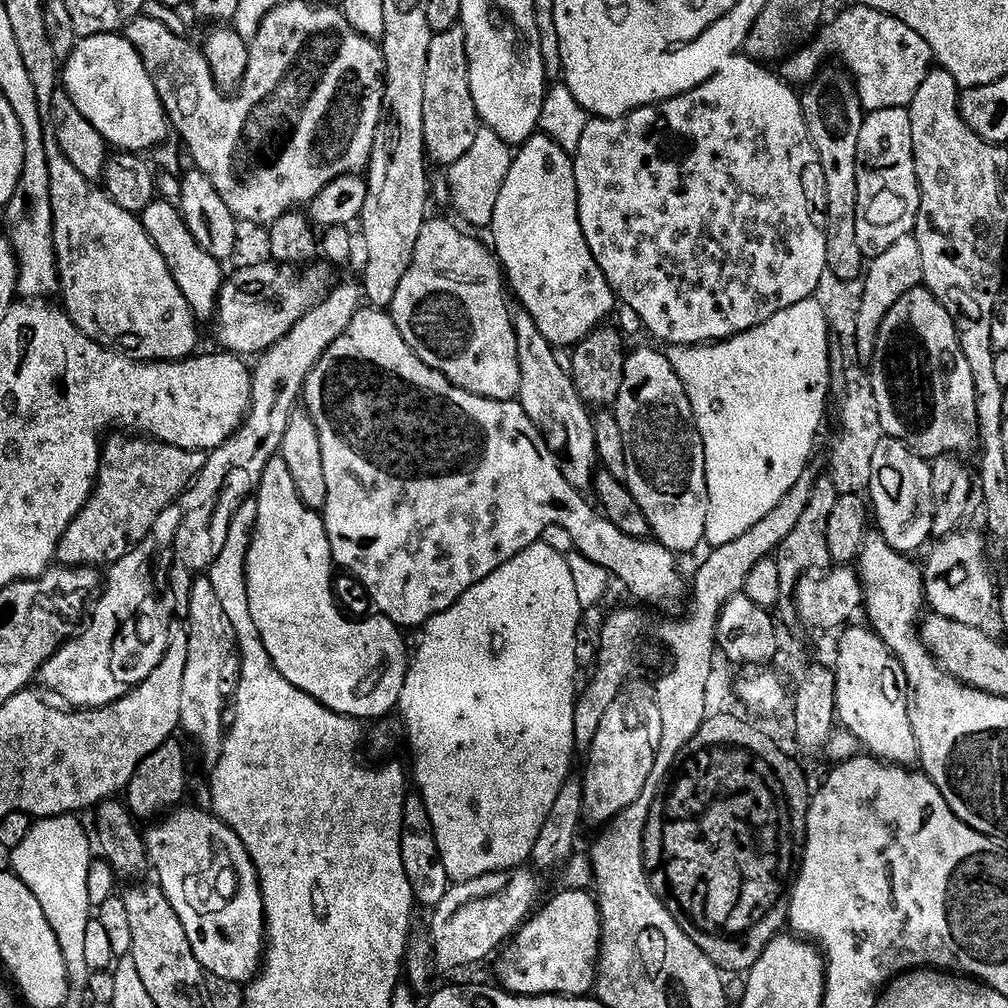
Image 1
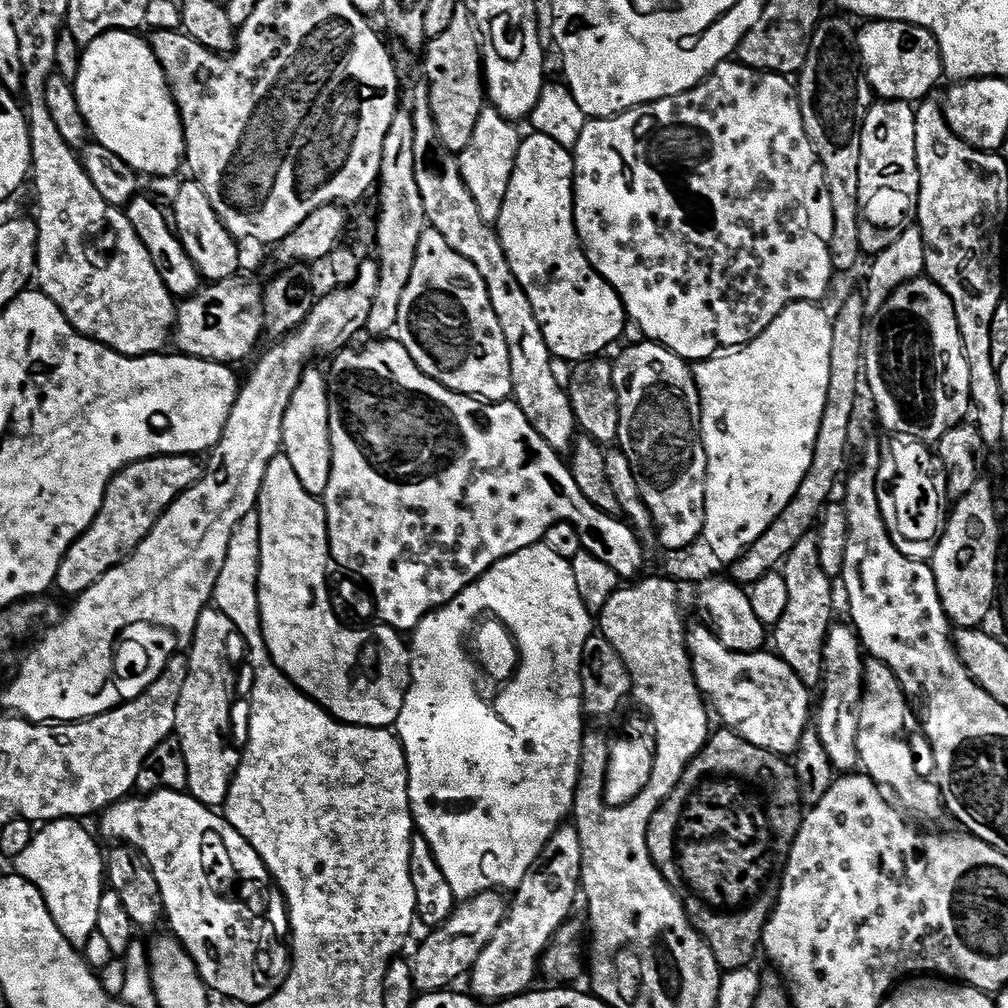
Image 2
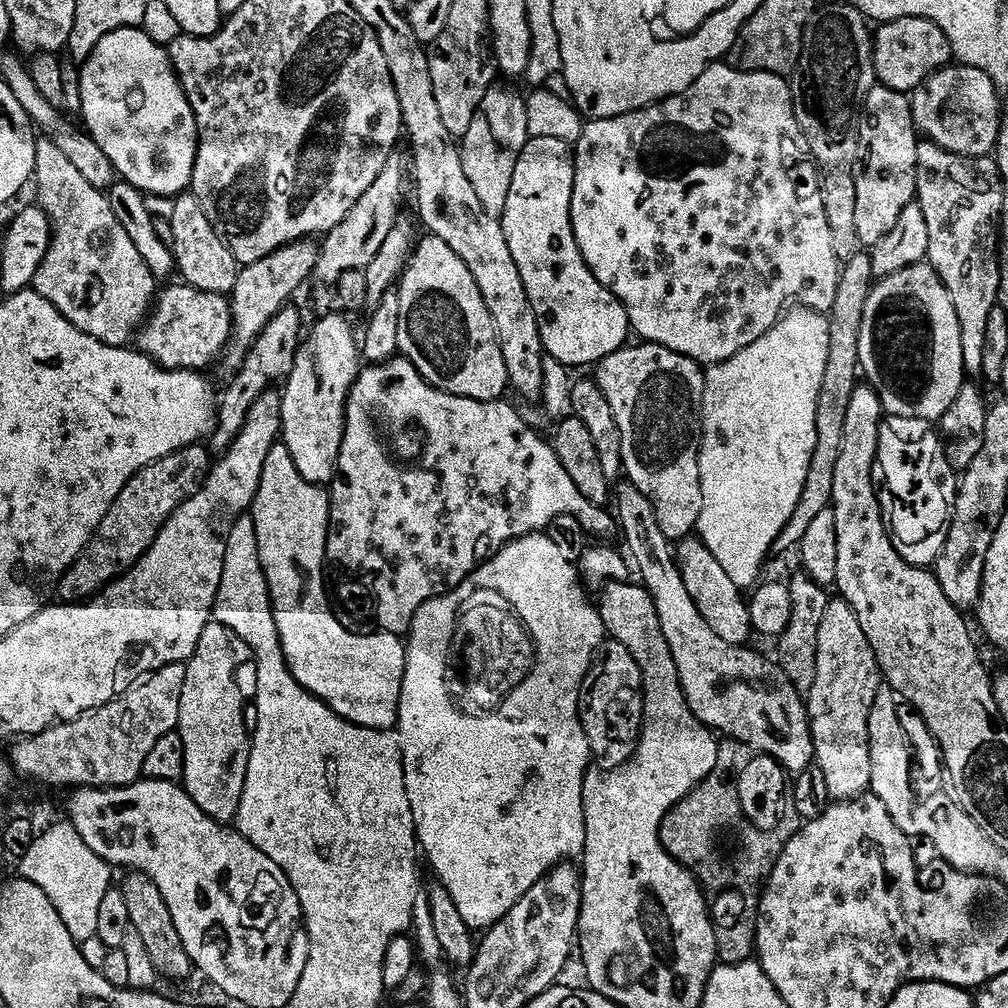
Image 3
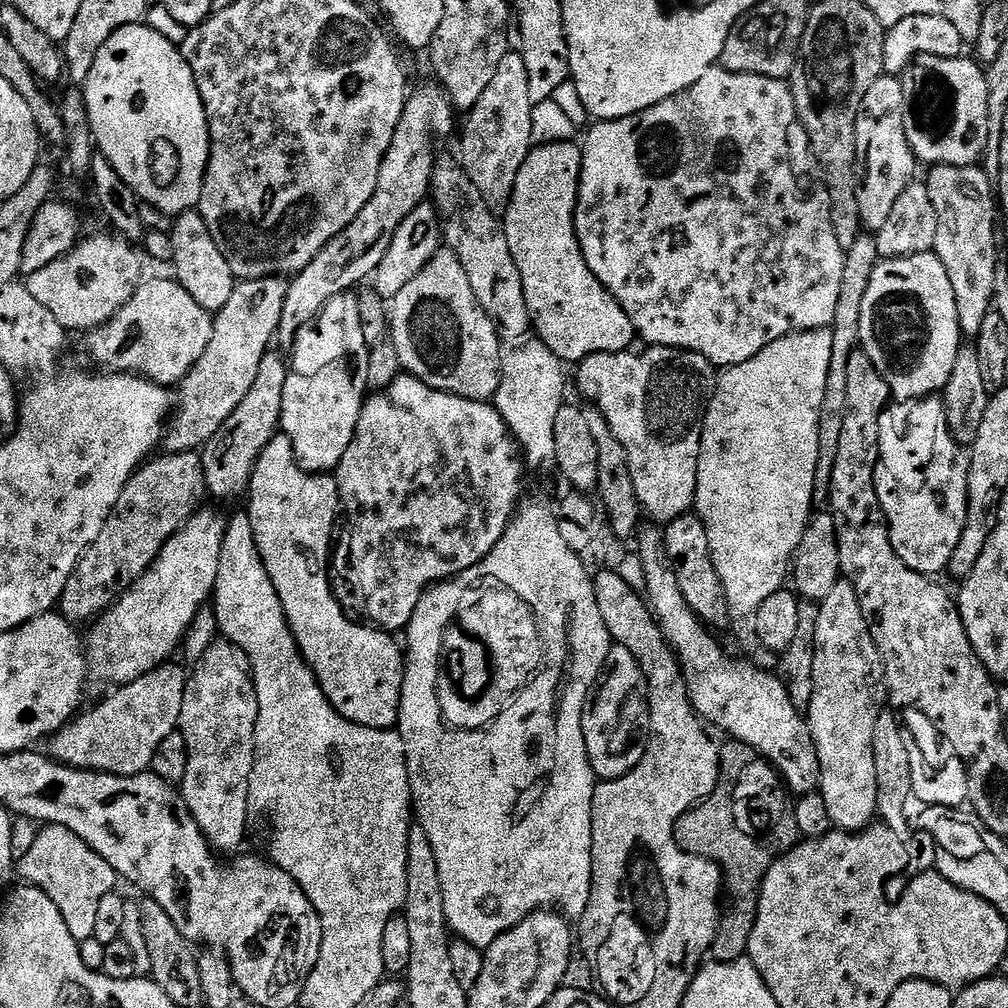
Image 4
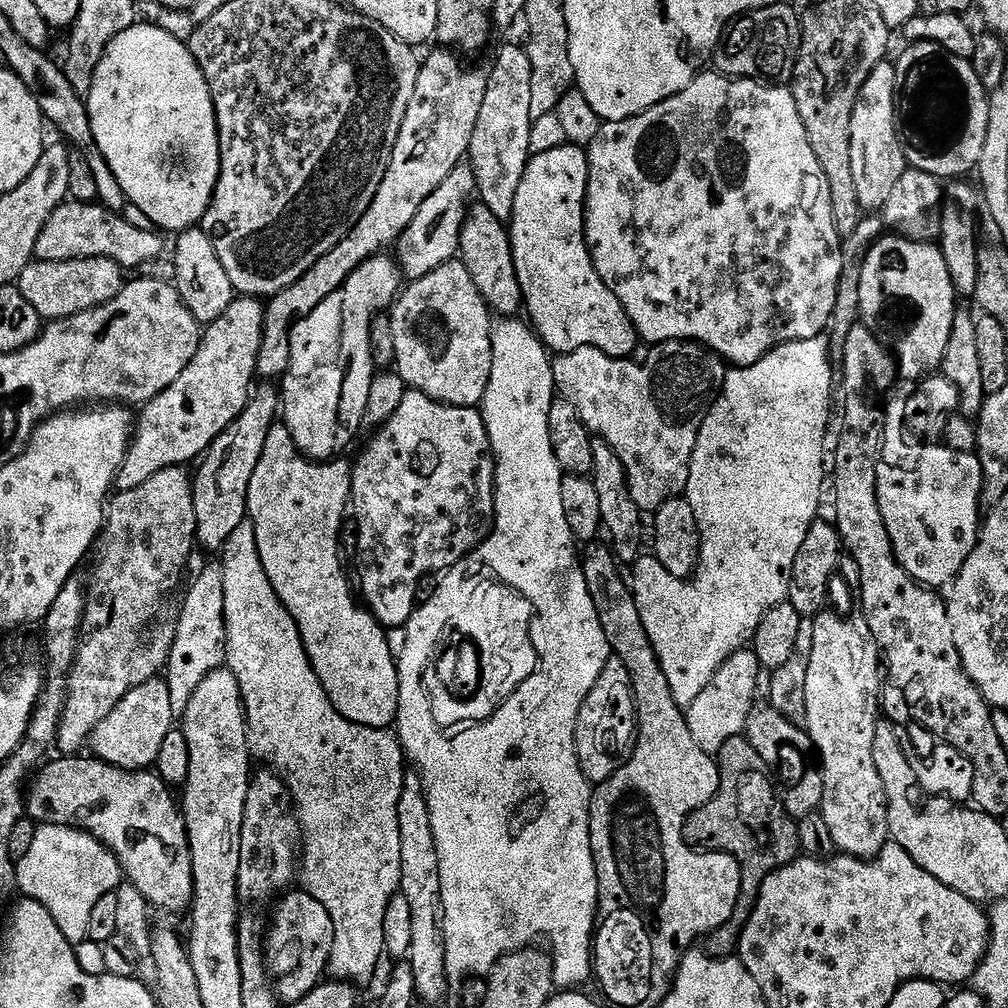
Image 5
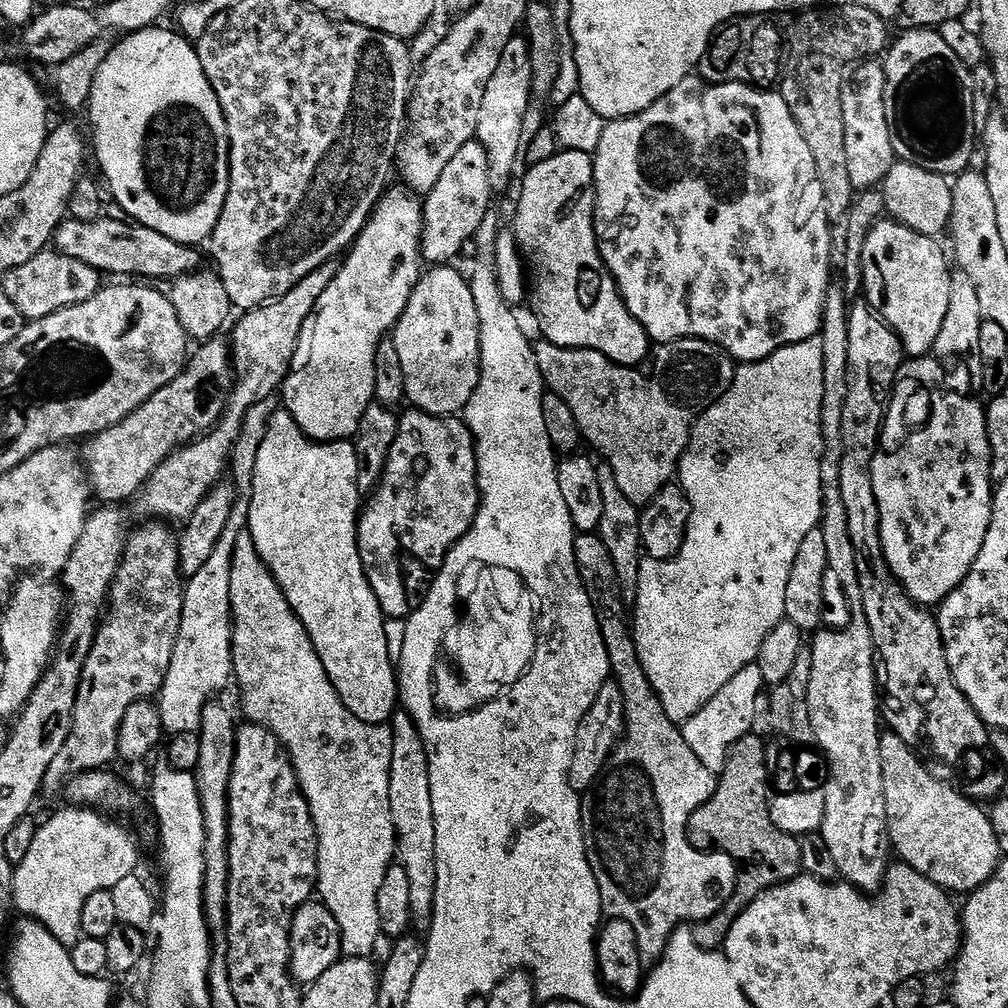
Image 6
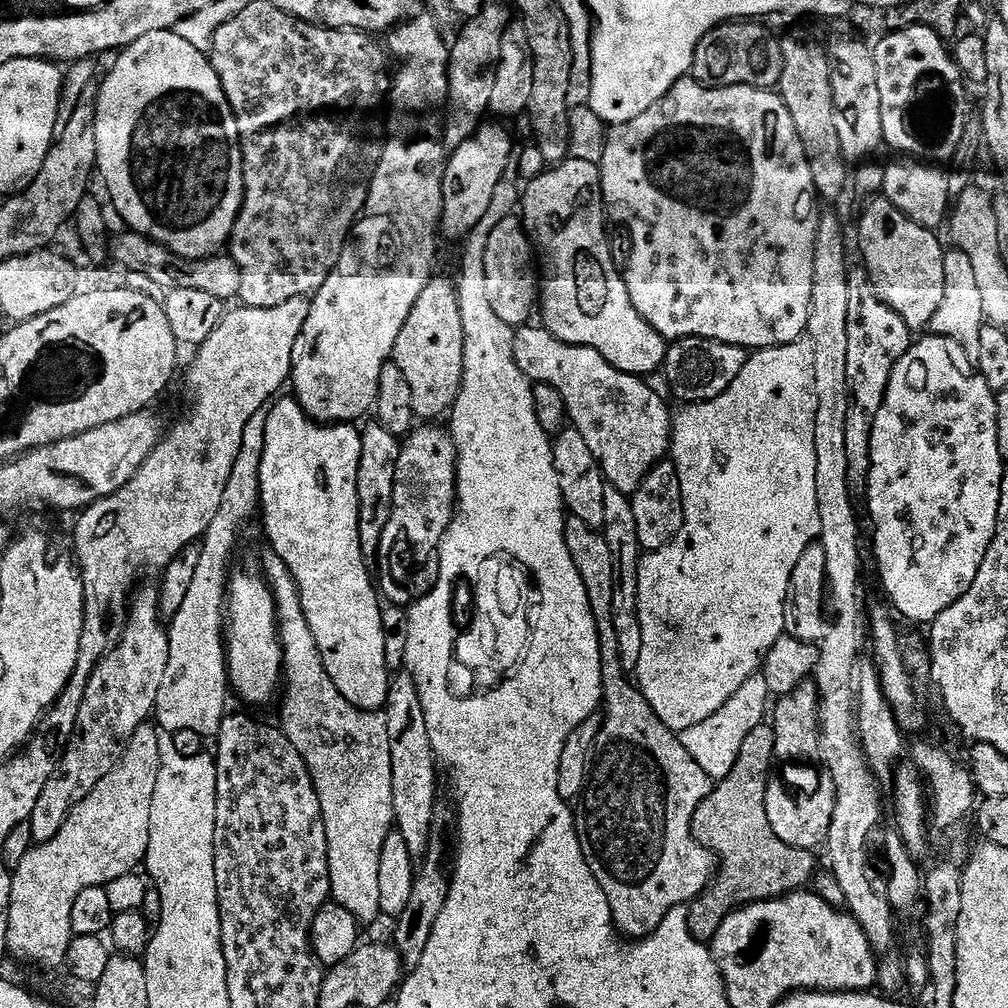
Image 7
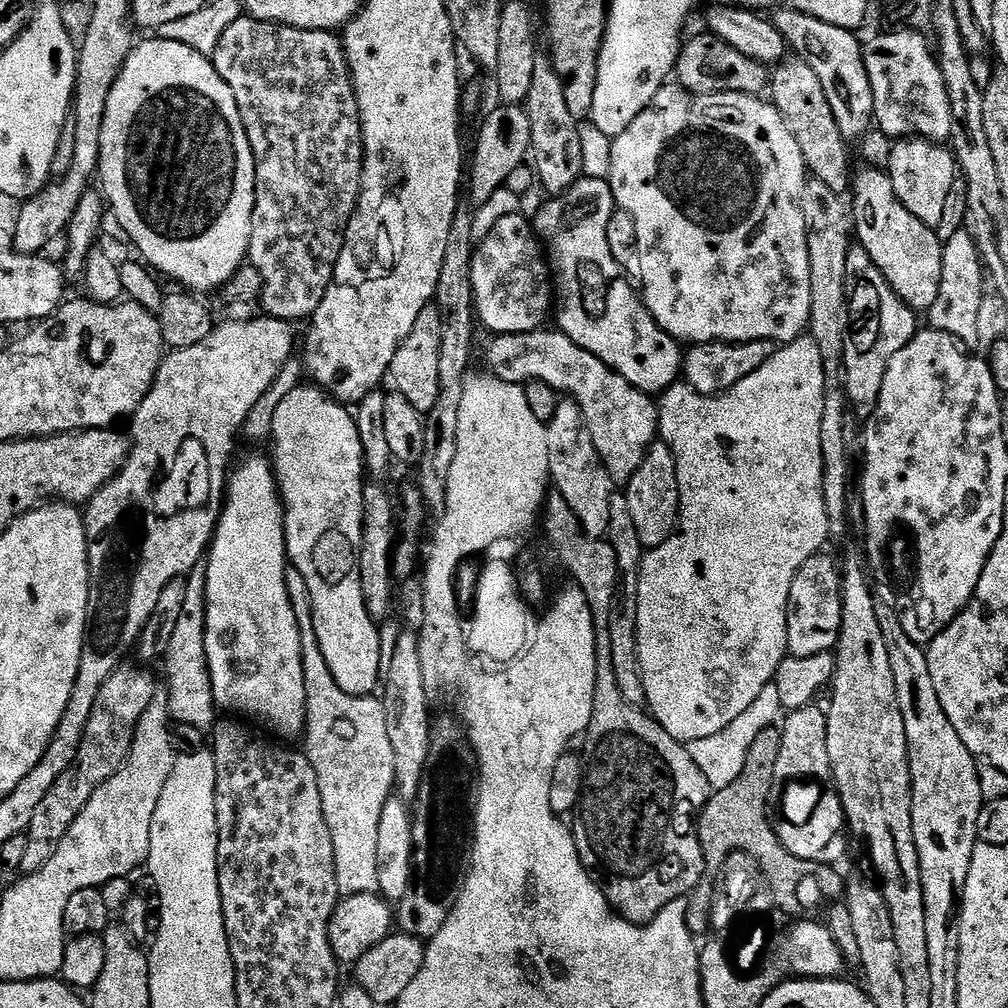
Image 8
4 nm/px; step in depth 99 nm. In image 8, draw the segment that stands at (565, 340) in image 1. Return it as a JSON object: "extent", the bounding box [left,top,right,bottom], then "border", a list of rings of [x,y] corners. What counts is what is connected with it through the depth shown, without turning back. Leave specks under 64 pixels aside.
{"extent":[534,176,682,394],"border":[[[584,176],[576,181],[574,186],[570,186],[566,191],[561,192],[559,196],[554,196],[545,199],[545,204],[537,210],[536,216],[534,215],[534,227],[536,229],[537,236],[546,245],[546,259],[550,265],[551,275],[554,277],[554,320],[558,323],[559,331],[567,334],[570,338],[570,342],[574,342],[582,350],[586,350],[590,354],[594,354],[594,358],[598,358],[606,366],[610,366],[618,373],[622,378],[626,378],[626,382],[630,382],[630,386],[634,386],[638,390],[647,392],[649,394],[659,394],[665,392],[671,384],[677,383],[682,376],[682,348],[677,340],[670,335],[669,332],[664,332],[658,326],[658,322],[652,315],[649,314],[648,308],[643,302],[643,299],[627,284],[626,281],[620,277],[622,274],[622,268],[614,260],[613,254],[611,254],[610,243],[607,241],[607,226],[610,225],[610,218],[612,213],[617,210],[618,205],[615,200],[615,196],[612,193],[612,188],[607,180],[599,180],[598,178],[590,178]]]}

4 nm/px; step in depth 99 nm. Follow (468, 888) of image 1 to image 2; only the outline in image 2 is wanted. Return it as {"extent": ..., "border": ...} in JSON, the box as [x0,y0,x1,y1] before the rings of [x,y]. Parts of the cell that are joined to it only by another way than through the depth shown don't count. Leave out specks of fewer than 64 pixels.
{"extent":[412,891,508,993],"border":[[[499,891],[483,892],[457,905],[451,917],[427,933],[428,938],[413,955],[412,973],[417,993],[445,991],[457,978],[464,977],[476,964],[479,954],[493,940],[507,916],[508,902]]]}

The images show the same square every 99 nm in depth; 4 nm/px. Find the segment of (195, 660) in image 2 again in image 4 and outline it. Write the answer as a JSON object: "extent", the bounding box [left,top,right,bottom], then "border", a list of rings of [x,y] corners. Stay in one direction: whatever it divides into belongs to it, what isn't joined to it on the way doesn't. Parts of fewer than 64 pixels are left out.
{"extent":[178,638,260,854],"border":[[[223,638],[216,639],[193,668],[196,669],[191,669],[188,678],[178,725],[178,731],[186,738],[188,751],[182,795],[194,822],[198,822],[209,845],[217,853],[236,854],[241,851],[240,843],[248,832],[248,816],[250,817],[248,791],[250,790],[250,774],[254,770],[256,723],[260,705],[256,697],[256,684],[252,681],[248,659],[244,657],[243,652],[236,644]]]}

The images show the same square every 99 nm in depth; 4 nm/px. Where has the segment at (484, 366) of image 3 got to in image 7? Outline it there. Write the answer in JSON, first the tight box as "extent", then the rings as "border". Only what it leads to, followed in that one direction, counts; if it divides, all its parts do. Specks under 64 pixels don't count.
{"extent":[392,279,464,422],"border":[[[432,279],[418,294],[418,302],[414,302],[414,310],[410,310],[410,318],[406,318],[392,351],[394,363],[410,382],[415,415],[424,422],[435,421],[435,416],[451,409],[464,378],[464,330],[456,287],[452,280]]]}

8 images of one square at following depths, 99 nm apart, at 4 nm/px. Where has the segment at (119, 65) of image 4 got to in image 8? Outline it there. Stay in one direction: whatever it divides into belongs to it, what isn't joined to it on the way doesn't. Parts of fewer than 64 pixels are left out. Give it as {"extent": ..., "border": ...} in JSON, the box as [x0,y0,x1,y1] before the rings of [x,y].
{"extent":[98,38,256,294],"border":[[[153,38],[153,40],[144,40],[141,44],[139,41],[133,47],[122,66],[120,76],[110,90],[110,98],[106,100],[106,114],[102,118],[98,180],[104,183],[103,198],[110,211],[122,222],[123,229],[129,235],[131,247],[136,247],[145,256],[143,259],[161,277],[169,276],[170,279],[180,283],[177,285],[196,294],[205,294],[204,292],[210,291],[211,288],[223,289],[224,285],[236,275],[240,265],[247,261],[252,215],[256,205],[256,159],[252,153],[250,138],[246,134],[246,126],[242,122],[242,114],[238,110],[238,102],[230,86],[218,75],[211,59],[190,50],[190,46],[182,46],[182,42]]]}

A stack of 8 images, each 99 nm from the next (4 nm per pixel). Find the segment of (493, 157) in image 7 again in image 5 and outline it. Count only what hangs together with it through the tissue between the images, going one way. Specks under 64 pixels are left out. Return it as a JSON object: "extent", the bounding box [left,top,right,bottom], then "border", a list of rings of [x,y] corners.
{"extent":[398,162,476,281],"border":[[[462,162],[448,175],[446,182],[442,182],[442,186],[438,186],[438,190],[434,190],[434,194],[430,194],[426,202],[422,202],[418,214],[414,214],[414,222],[410,222],[410,226],[398,241],[400,271],[409,281],[422,278],[430,274],[430,270],[438,270],[438,266],[457,259],[460,251],[460,231],[466,211],[464,200],[471,201],[475,196],[476,179],[472,173],[472,165]]]}

